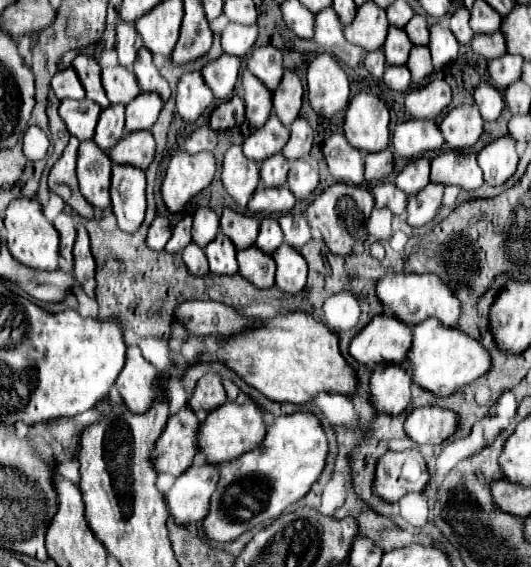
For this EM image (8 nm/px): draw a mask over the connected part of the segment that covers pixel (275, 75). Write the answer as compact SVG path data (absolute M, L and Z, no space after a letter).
M261 46L255 48L253 54L247 60L247 68L251 74L255 74L269 90L277 88L277 82L281 82L285 66L283 66L283 54L275 46Z

